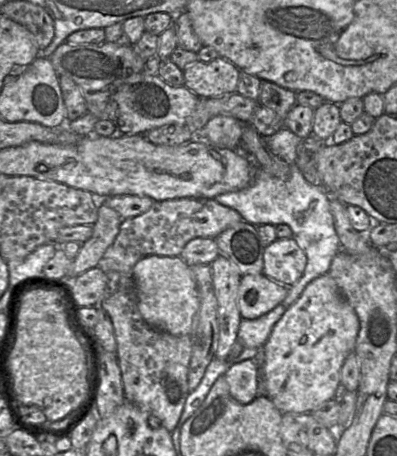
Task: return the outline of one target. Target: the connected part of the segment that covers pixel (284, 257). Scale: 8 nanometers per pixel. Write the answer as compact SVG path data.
M293 238L276 239L265 247L263 274L268 278L291 286L303 275L307 264L305 252Z

